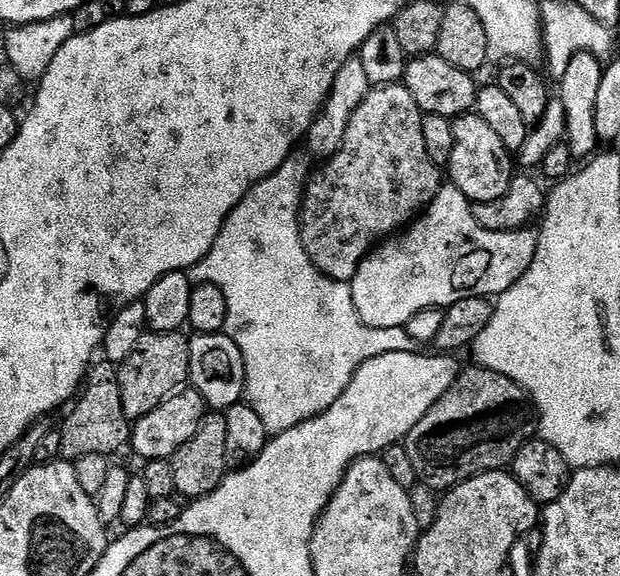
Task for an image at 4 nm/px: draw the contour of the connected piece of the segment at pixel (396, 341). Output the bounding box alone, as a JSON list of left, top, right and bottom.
[189,151,417,434]

